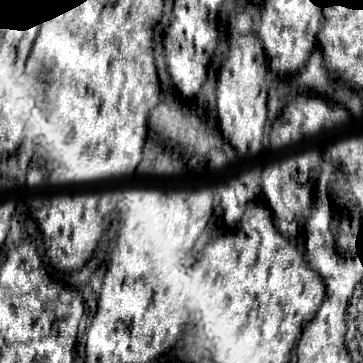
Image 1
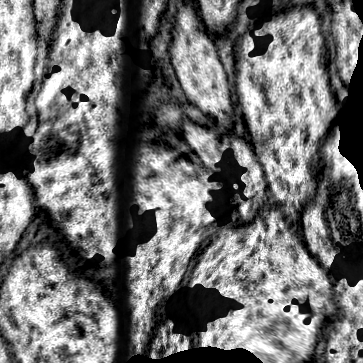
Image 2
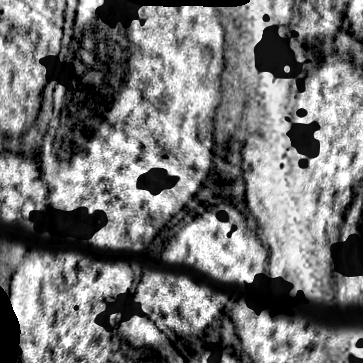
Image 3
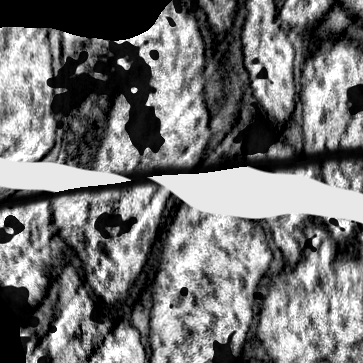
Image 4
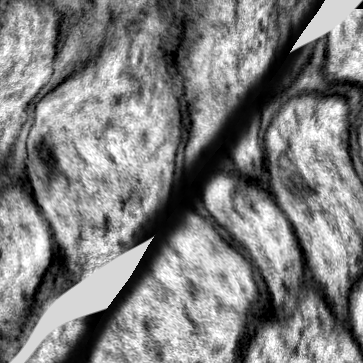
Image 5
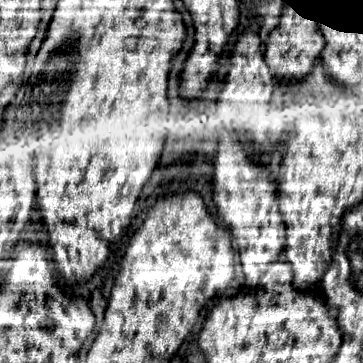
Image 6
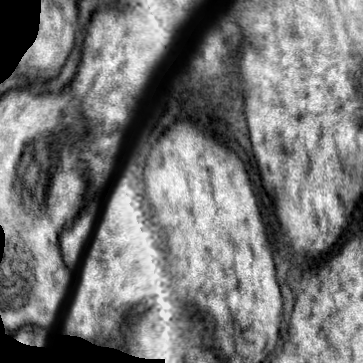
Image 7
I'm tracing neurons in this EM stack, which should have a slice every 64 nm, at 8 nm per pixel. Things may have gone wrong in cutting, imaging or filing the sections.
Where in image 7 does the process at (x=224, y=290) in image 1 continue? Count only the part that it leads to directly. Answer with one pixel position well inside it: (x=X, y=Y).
(x=103, y=249)

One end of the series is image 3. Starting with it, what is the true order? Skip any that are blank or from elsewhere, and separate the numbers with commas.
3, 4, 6, 1, 7, 2, 5

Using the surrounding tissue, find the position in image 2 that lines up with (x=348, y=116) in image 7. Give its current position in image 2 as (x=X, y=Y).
(x=66, y=148)

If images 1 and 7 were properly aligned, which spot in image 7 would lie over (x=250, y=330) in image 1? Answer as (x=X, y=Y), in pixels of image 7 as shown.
(x=94, y=268)

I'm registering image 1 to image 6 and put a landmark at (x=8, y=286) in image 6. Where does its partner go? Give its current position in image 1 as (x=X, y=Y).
(x=0, y=276)

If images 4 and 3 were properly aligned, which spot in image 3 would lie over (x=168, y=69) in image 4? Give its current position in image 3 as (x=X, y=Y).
(x=178, y=62)

